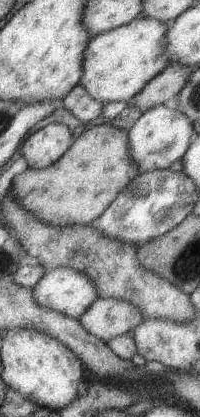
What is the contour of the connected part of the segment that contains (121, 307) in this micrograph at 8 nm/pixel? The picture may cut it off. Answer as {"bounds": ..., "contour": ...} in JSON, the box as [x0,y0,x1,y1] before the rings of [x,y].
{"bounds":[78,297,144,342],"contour":[[[98,297],[78,320],[90,334],[108,342],[135,329],[144,319],[135,304]]]}

